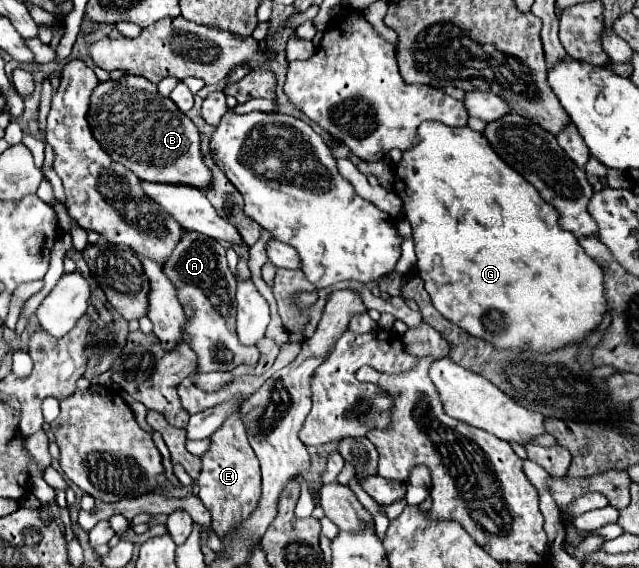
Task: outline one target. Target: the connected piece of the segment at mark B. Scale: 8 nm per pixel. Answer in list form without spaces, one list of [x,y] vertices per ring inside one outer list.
[[[127,75],[119,81],[107,79],[93,89],[87,121],[101,149],[131,169],[143,181],[183,183],[205,189],[211,185],[211,171],[199,151],[199,133],[193,121],[163,97],[155,83],[145,77]]]

